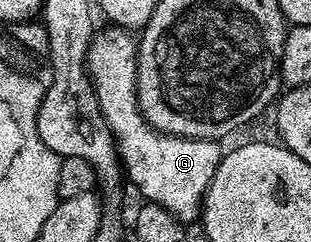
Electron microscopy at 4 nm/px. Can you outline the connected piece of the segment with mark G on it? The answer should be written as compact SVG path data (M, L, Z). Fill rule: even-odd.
M111 24L95 35L92 47L88 50L86 63L87 73L92 79L92 87L96 89L98 104L102 108L102 116L114 136L120 151L123 173L136 185L144 202L153 202L166 212L174 212L178 220L185 224L199 219L204 204L204 193L210 188L210 180L214 180L214 172L222 157L221 143L211 138L179 138L173 134L159 134L150 123L144 120L144 114L136 105L136 51L138 42L129 31Z

